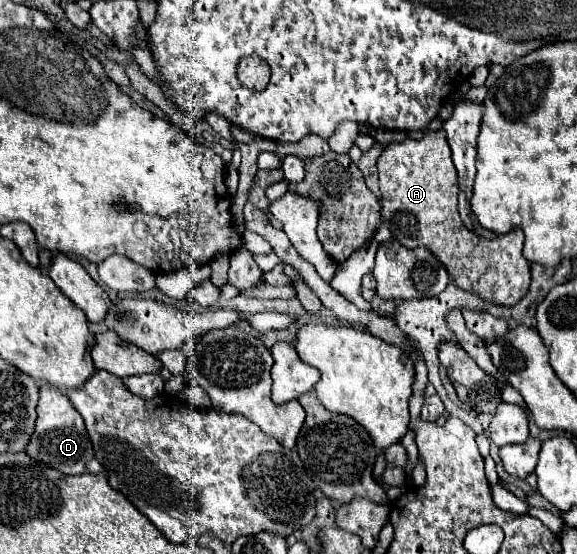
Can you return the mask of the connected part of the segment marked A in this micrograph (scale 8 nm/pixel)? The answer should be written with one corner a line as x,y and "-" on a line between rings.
430,131
420,141
404,139
402,143
386,145
384,153
378,157
378,173
380,173
380,191
382,191
382,219
388,223
392,237
398,239
408,249
426,247
430,253
440,259
452,277
454,285
462,291
476,293
484,301
494,305
510,307
522,299
530,285
530,263
522,257
524,233
522,229
514,229
498,239
484,239
476,233
468,231
458,217
458,181
456,171
450,159
450,147
446,143
444,131

